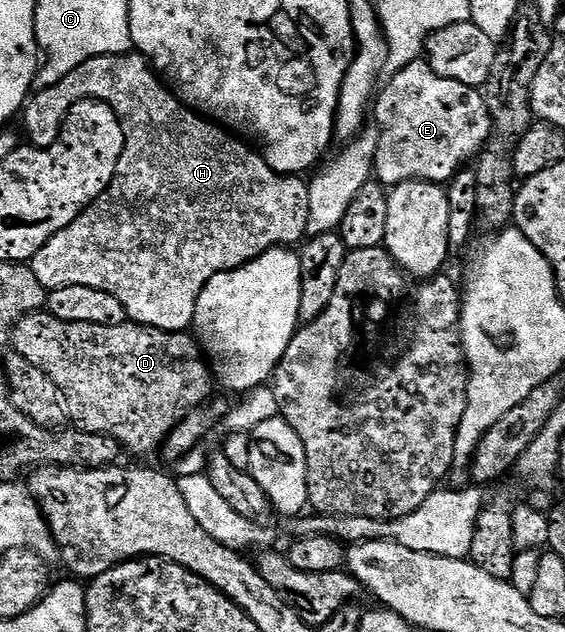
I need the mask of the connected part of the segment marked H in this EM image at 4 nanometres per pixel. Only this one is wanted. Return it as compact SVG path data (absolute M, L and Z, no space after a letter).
M138 52L90 58L73 68L69 76L57 80L57 84L44 90L36 89L21 111L26 141L50 143L53 128L60 125L61 112L71 110L75 102L86 98L102 98L113 108L123 129L125 144L119 171L105 192L65 229L58 230L31 259L32 272L48 292L73 284L101 288L101 292L109 292L109 296L121 300L121 308L125 308L130 321L158 330L183 332L194 323L197 296L201 296L201 288L205 288L213 276L244 266L267 250L291 248L304 241L308 219L312 216L308 183L302 177L279 174L269 168L262 153L258 149L250 150L242 137L187 109Z

